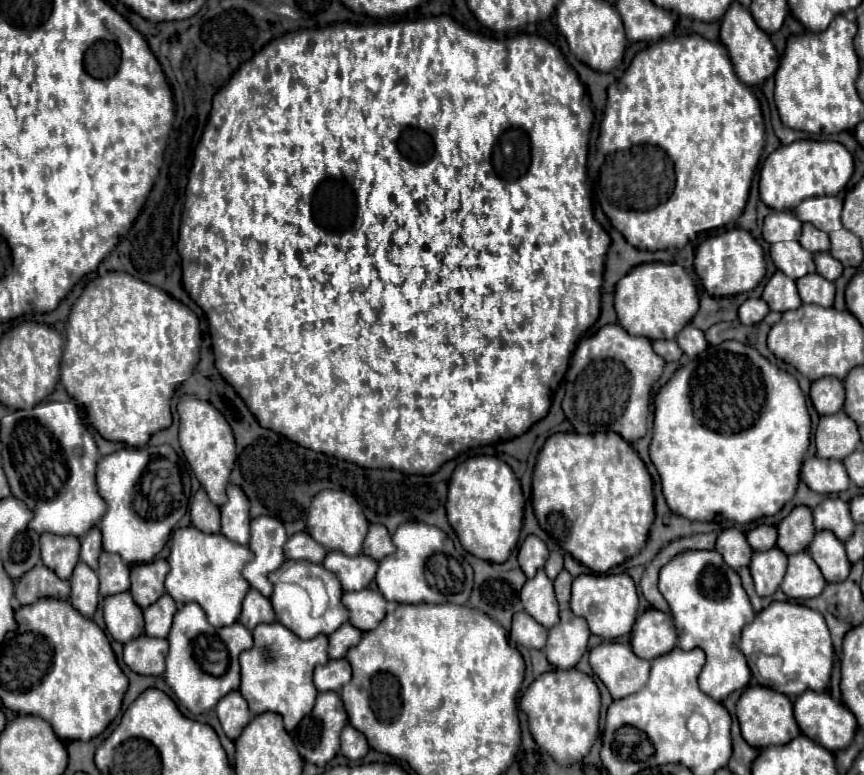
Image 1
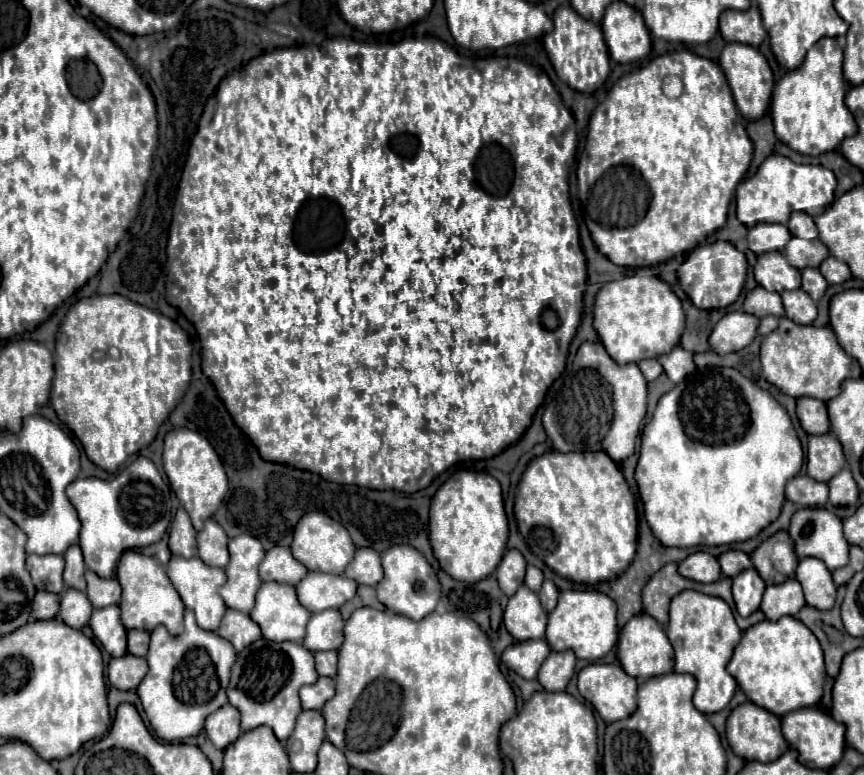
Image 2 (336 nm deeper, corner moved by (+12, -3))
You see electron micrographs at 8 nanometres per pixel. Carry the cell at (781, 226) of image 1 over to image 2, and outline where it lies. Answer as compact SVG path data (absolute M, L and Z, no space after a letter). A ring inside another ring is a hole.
M758 223L748 233L748 247L760 255L768 251L782 251L790 241L790 231L786 225L776 223Z

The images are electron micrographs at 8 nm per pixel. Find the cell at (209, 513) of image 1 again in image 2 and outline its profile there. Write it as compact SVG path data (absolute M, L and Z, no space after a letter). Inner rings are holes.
M180 507L172 519L170 525L170 537L168 537L168 549L172 555L178 557L196 557L198 549L196 549L196 531L190 523L188 513Z

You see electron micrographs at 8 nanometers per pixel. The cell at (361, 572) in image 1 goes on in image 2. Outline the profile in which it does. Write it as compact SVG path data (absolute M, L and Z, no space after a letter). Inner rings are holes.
M310 571L304 581L296 587L298 601L310 613L320 613L324 609L340 609L346 601L356 595L356 581L344 575L328 575Z

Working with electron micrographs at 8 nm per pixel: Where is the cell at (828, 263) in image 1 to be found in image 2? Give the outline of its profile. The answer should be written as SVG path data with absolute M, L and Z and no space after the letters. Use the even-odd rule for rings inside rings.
M804 269L802 271L802 289L812 297L812 301L818 301L826 293L828 283L824 281L822 273L818 269Z

